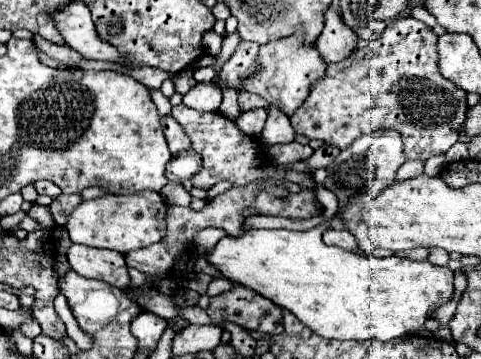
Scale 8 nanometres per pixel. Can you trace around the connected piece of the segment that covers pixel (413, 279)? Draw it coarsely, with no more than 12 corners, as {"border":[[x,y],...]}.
{"border":[[324,223],[207,251],[225,279],[327,339],[391,341],[453,299],[453,271],[325,245]]}

